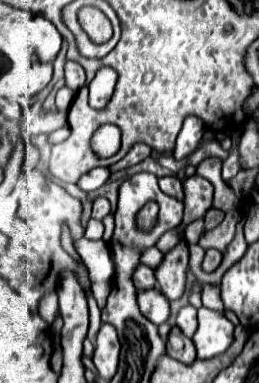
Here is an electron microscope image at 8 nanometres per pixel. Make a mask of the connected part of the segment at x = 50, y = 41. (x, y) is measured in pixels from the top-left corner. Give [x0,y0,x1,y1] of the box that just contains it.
[29,16,63,64]

